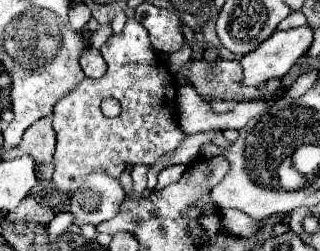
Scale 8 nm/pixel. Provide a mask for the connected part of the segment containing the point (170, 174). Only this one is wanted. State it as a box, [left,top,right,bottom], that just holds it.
[156,165,186,189]

